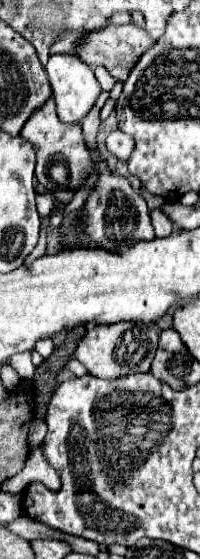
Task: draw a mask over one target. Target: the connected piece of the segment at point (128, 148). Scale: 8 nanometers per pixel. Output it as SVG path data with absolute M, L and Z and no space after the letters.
M114 130L108 134L106 138L106 148L118 158L118 160L128 160L128 156L132 154L134 150L134 140L132 136L120 132L120 130Z

